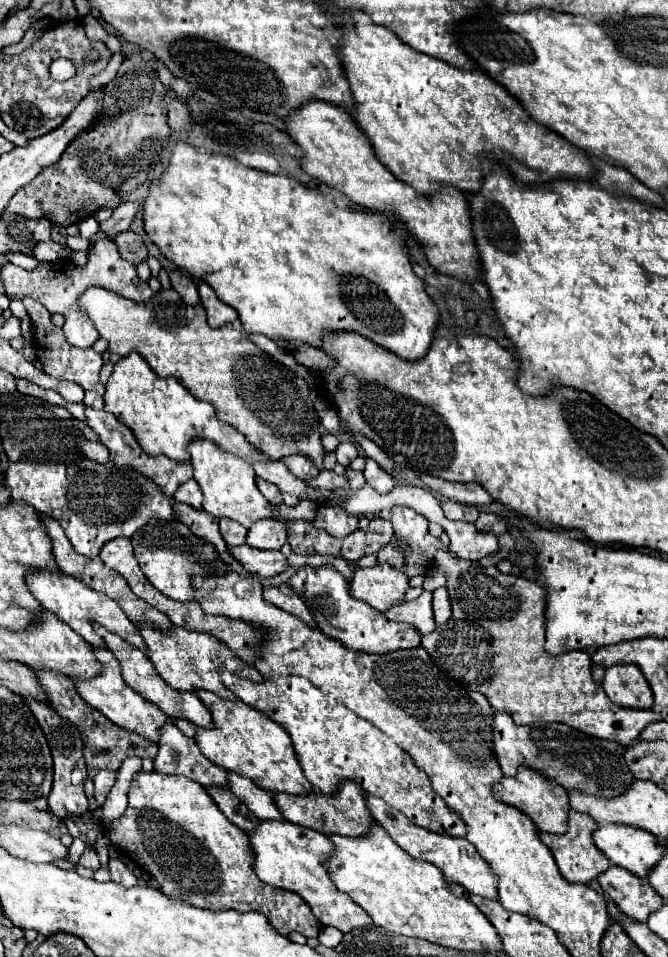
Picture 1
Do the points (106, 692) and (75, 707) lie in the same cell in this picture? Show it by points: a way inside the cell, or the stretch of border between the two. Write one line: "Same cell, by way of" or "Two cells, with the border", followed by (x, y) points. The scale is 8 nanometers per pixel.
Two cells, with the border (72, 678), (81, 697), (91, 707), (100, 711), (115, 725), (131, 733), (141, 735)

